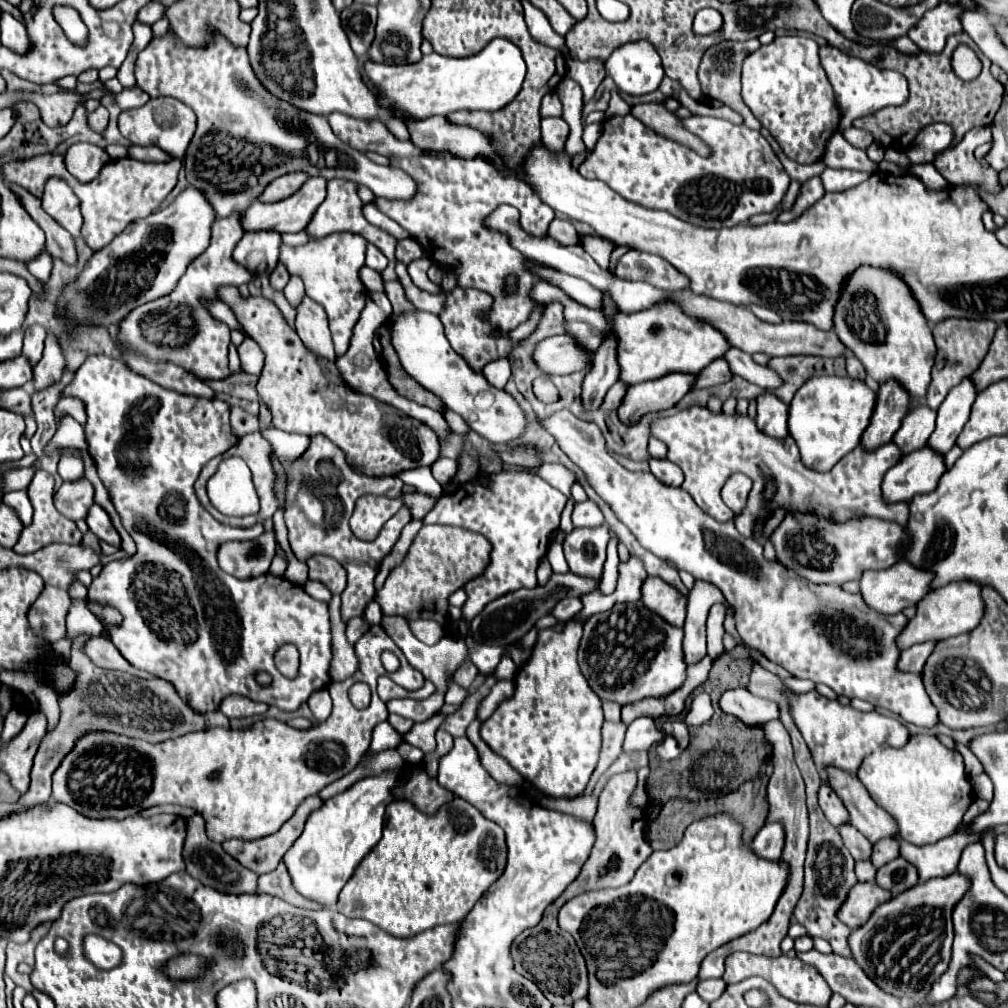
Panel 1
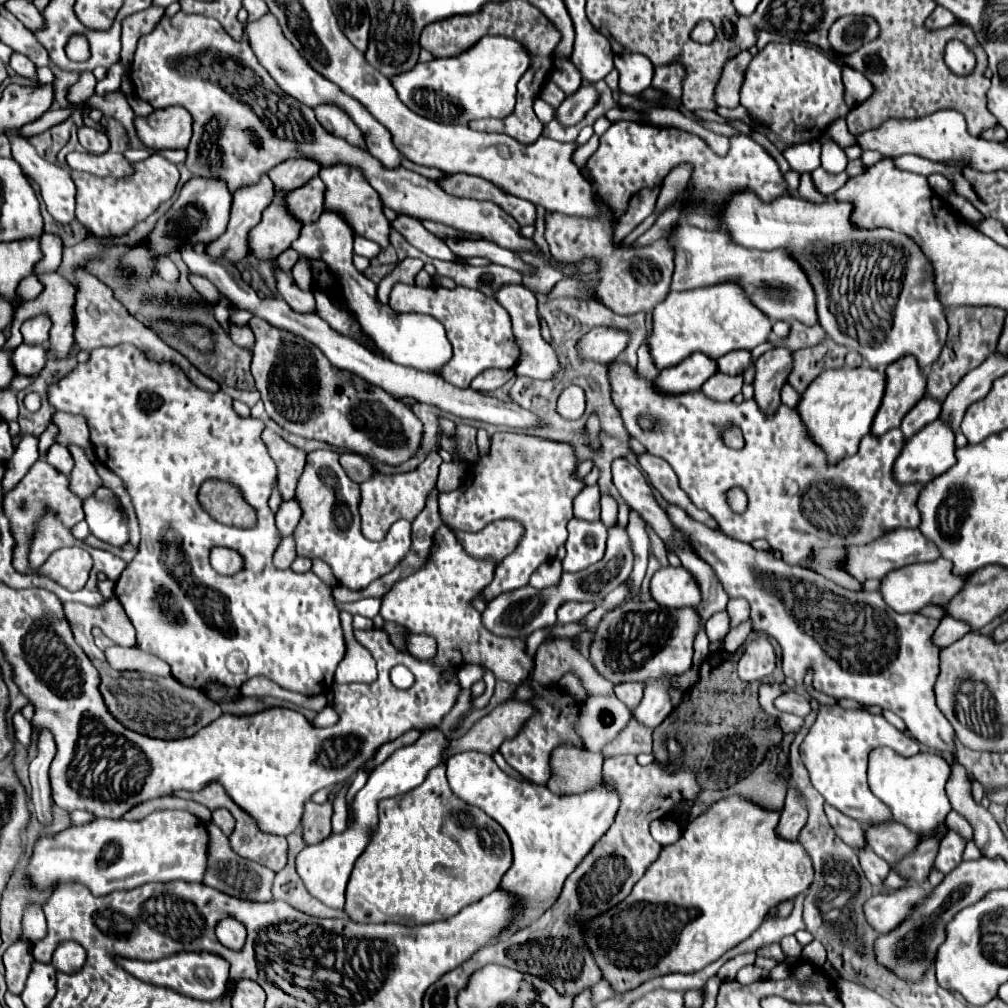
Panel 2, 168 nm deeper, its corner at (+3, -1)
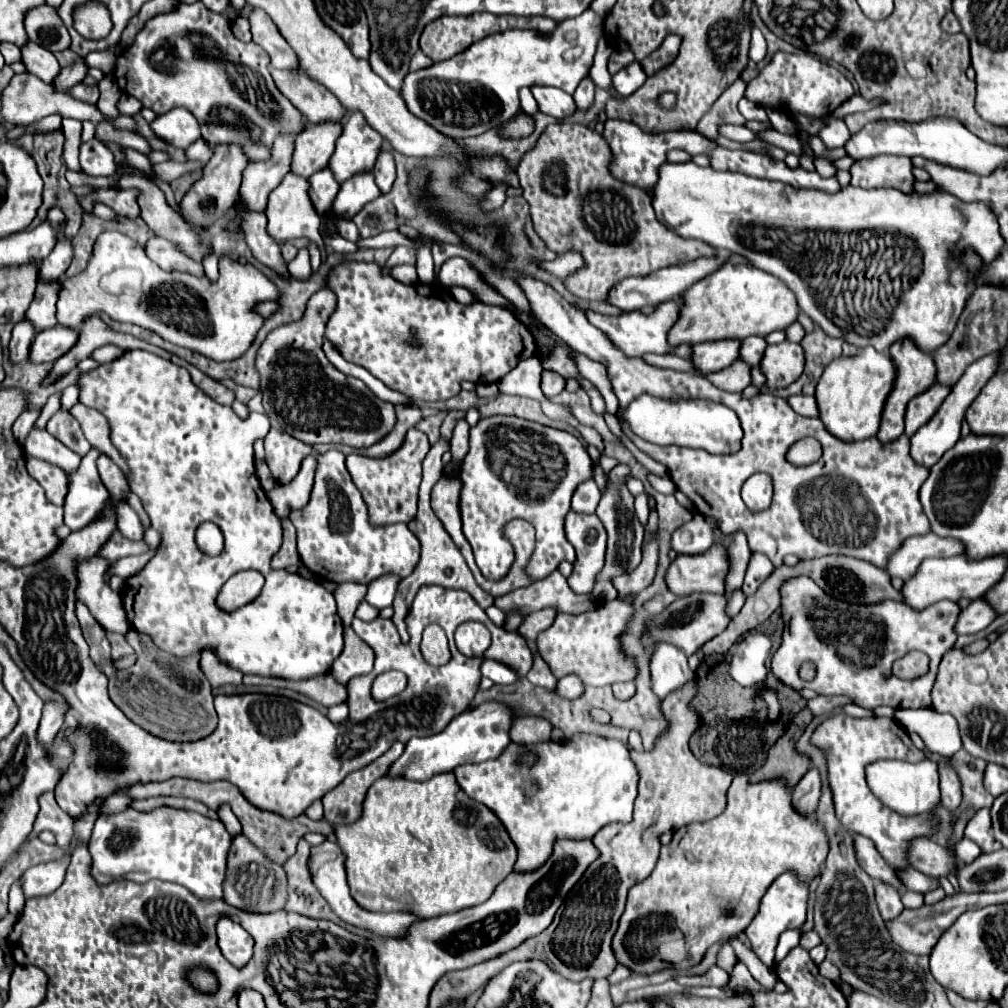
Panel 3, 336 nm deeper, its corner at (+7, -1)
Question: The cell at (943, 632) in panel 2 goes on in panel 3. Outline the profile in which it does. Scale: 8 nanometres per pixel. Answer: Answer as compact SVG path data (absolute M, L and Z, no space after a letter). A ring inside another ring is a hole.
M975 599L971 601L957 617L955 623L955 633L957 635L969 635L969 633L979 633L983 631L993 619L995 619L995 611L983 601L983 599Z

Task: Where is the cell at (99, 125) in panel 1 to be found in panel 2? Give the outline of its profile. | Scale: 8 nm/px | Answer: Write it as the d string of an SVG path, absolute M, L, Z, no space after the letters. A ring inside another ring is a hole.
M81 127L79 129L79 143L91 155L103 155L109 149L109 139L103 133L99 133L91 127Z

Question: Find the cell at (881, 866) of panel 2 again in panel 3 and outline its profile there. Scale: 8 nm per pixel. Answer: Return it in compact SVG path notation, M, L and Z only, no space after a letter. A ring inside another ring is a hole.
M875 883L875 897L877 897L879 913L883 919L895 919L895 915L903 911L901 895L889 883Z

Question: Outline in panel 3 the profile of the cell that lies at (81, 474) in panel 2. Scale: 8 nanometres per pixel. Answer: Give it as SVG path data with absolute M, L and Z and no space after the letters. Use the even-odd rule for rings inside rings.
M57 411L49 419L47 431L51 431L51 435L55 439L59 439L65 447L75 451L79 457L85 457L89 453L89 449L91 449L91 445L87 443L79 423L75 423L75 419L69 413L65 413L65 411Z

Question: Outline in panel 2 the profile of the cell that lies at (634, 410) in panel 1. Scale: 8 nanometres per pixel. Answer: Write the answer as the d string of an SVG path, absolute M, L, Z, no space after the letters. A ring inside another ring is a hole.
M693 353L691 357L683 359L683 363L663 369L655 381L659 391L697 391L701 385L717 373L717 361L709 359L703 353Z

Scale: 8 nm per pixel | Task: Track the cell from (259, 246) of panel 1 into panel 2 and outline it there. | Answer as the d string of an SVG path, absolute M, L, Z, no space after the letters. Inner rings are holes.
M277 191L271 205L263 211L263 219L253 227L249 243L259 259L273 259L299 237L301 223L285 207L287 191Z

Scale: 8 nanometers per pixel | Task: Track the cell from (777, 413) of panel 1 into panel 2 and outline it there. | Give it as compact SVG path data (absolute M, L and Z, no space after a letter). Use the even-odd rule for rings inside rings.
M785 347L771 349L755 361L754 399L763 411L771 413L781 405L779 393L791 373L791 361L793 353Z

